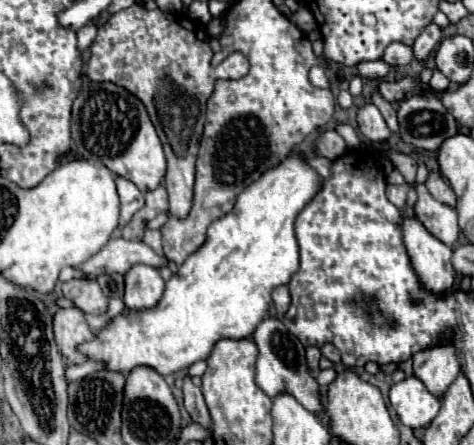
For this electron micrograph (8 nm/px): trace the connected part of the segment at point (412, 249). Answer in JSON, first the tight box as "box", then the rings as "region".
{"box":[404,218,454,296],"region":[[[406,218],[404,224],[404,246],[412,260],[420,286],[434,296],[444,294],[454,284],[452,248],[434,238],[416,218]]]}

